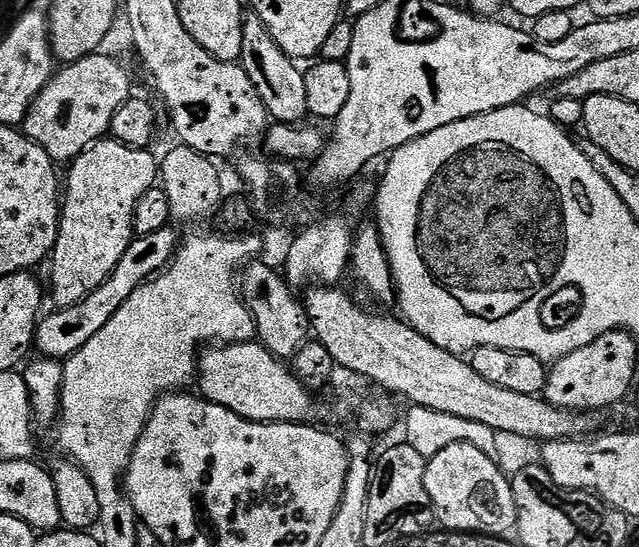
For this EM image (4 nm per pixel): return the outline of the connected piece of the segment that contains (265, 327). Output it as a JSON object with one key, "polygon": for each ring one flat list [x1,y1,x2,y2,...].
{"polygon":[[262,260,251,261,241,271,240,293,254,317,257,341,271,350,277,358,293,360,302,345,311,341,312,323,306,314,303,299,294,295,297,293,279,271,277,274,272,267,265,266]]}

